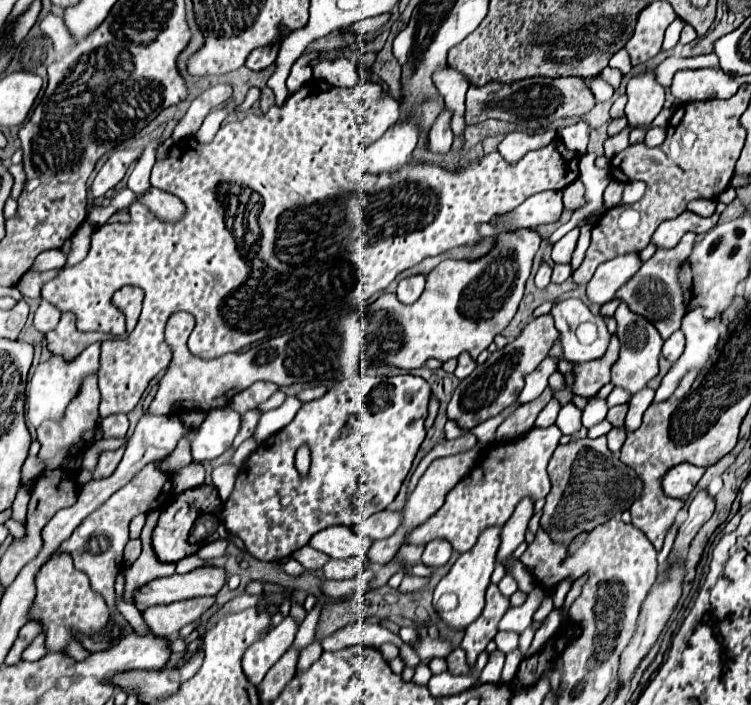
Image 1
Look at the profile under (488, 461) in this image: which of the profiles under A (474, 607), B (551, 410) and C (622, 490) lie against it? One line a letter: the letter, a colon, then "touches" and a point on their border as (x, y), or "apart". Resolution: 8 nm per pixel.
A: touches (481, 533)
B: touches (544, 427)
C: touches (547, 471)

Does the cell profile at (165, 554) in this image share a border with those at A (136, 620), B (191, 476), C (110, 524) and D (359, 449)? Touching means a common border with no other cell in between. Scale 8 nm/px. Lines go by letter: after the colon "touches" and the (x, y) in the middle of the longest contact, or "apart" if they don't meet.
A: apart
B: touches (188, 489)
C: touches (166, 502)
D: touches (220, 510)

